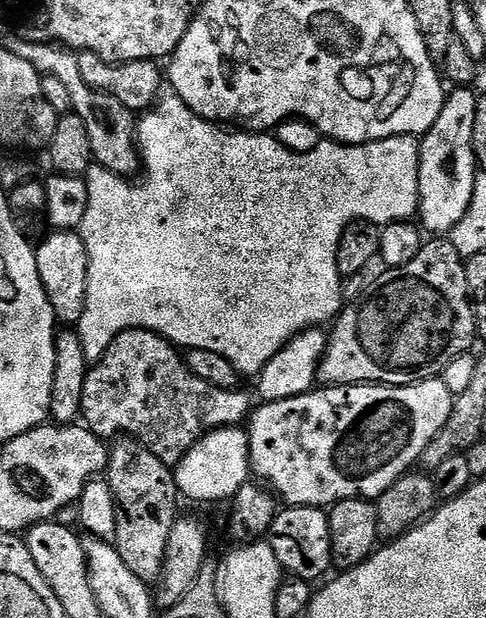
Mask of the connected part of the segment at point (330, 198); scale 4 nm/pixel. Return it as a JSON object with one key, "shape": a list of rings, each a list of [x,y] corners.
{"shape":[[[173,98],[171,102],[165,107],[157,106],[139,116],[138,126],[135,128],[135,140],[142,160],[144,183],[132,183],[136,181],[120,178],[103,169],[92,169],[87,172],[86,217],[78,228],[78,233],[83,237],[88,250],[86,301],[78,324],[84,356],[88,358],[89,364],[97,363],[120,332],[143,329],[163,335],[169,343],[180,349],[209,350],[210,353],[220,354],[226,361],[232,363],[233,369],[241,376],[256,377],[268,364],[270,357],[277,355],[296,335],[331,324],[345,306],[346,298],[344,299],[343,293],[340,292],[342,276],[336,264],[336,254],[340,239],[348,226],[357,221],[377,225],[403,223],[411,220],[419,212],[420,139],[415,135],[399,135],[379,139],[373,143],[351,145],[320,141],[312,152],[305,155],[284,153],[281,159],[276,159],[278,143],[271,134],[225,129],[223,126],[209,123],[206,119],[199,119],[182,100]]]}

